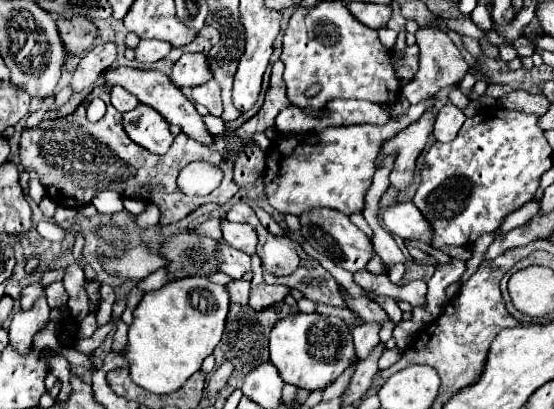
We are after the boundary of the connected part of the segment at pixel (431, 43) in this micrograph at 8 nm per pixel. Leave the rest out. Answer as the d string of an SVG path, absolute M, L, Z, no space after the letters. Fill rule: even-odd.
M438 25L420 27L416 31L416 43L420 47L420 69L416 73L416 81L410 81L408 85L402 87L402 95L410 103L420 103L420 101L436 95L442 87L458 83L464 77L464 73L468 71L468 63L462 59L460 49L456 49L456 45L448 37L448 33L444 29L440 29Z

